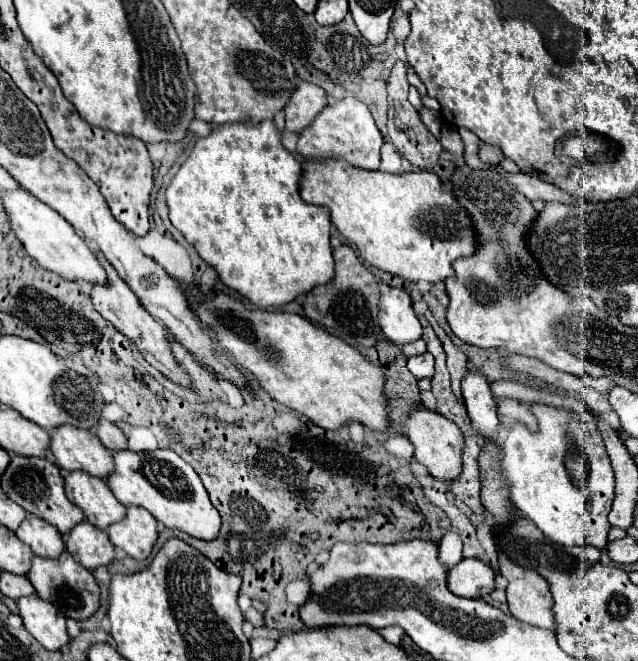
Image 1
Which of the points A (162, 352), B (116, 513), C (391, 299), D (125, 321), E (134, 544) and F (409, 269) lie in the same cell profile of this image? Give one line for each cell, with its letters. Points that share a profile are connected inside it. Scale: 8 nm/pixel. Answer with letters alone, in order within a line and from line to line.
A D
B
C
E
F

